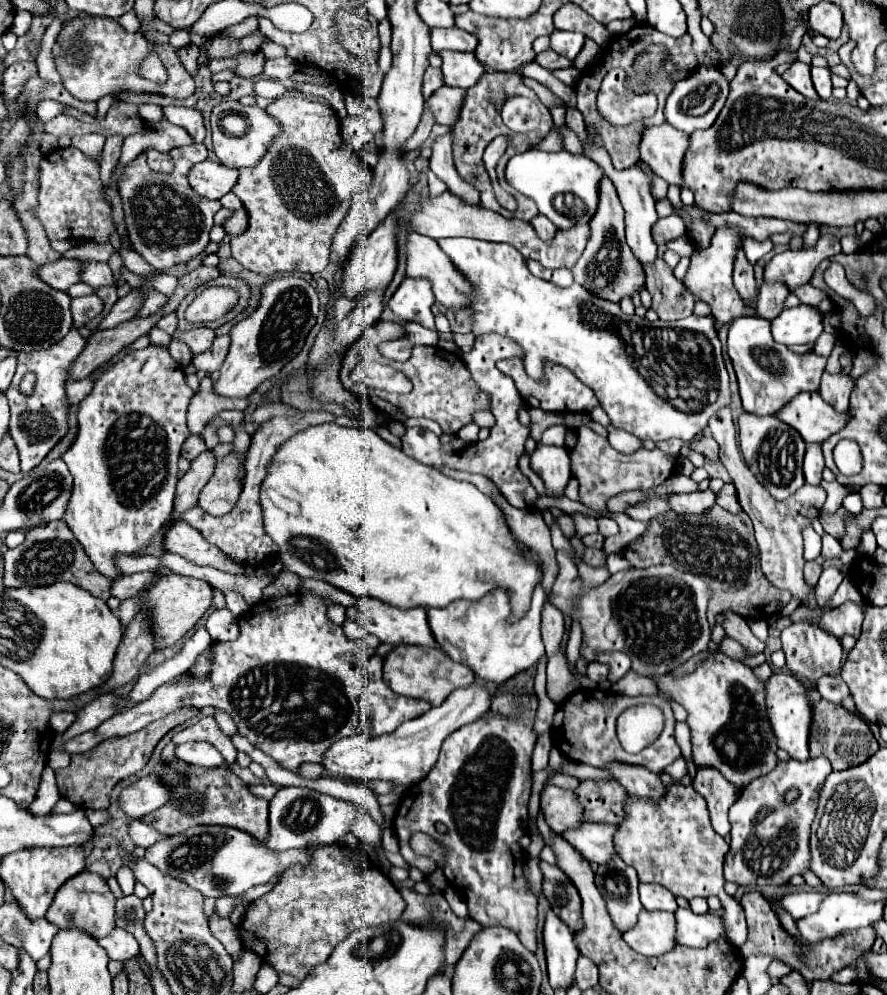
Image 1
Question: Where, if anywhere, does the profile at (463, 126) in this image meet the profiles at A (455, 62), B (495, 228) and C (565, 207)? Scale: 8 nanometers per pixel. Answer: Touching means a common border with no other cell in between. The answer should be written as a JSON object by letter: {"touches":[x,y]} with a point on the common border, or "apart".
{"A":{"touches":[479,80]},"B":{"touches":[493,210]},"C":{"touches":[525,151]}}

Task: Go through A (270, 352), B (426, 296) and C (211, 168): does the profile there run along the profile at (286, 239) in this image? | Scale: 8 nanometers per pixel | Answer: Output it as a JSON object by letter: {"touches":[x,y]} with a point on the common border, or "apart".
{"A":{"touches":[291,274]},"B":"apart","C":{"touches":[236,181]}}

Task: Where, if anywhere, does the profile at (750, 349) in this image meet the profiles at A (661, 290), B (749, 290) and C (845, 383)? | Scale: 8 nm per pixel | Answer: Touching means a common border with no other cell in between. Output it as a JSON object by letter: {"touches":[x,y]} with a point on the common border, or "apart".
{"A":"apart","B":"apart","C":{"touches":[820,379]}}

